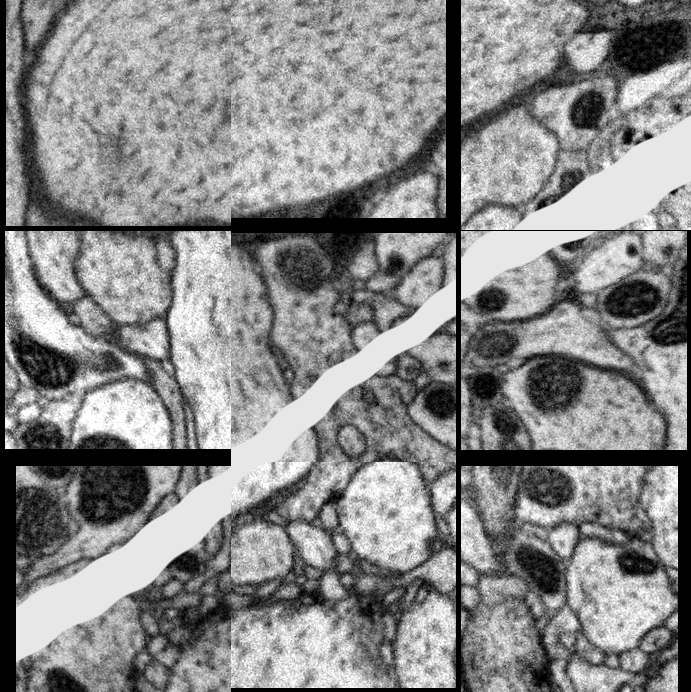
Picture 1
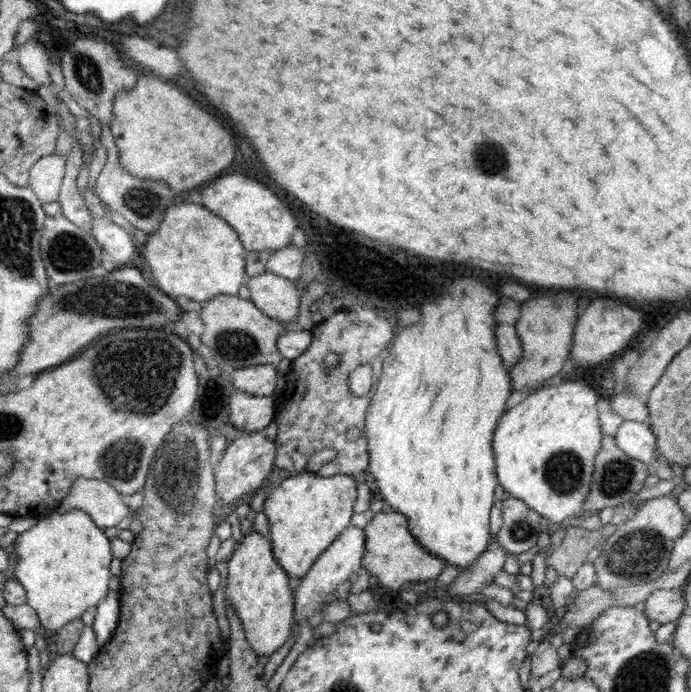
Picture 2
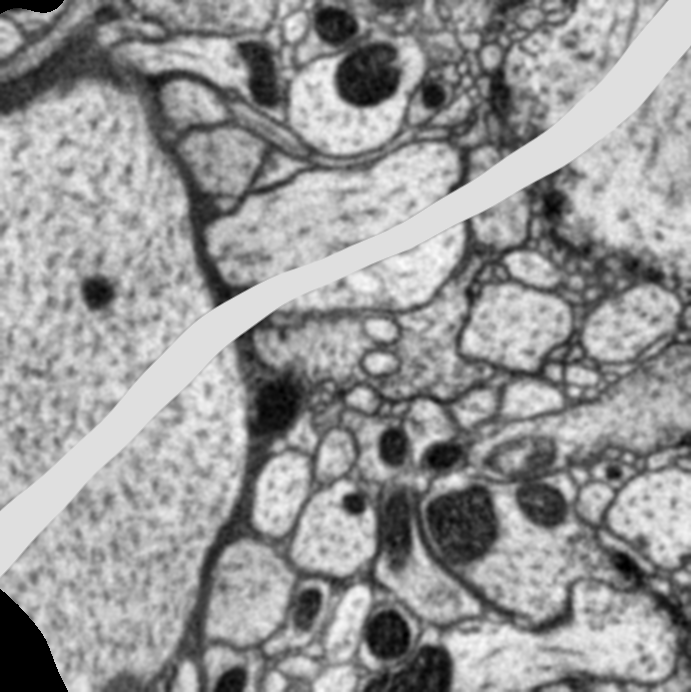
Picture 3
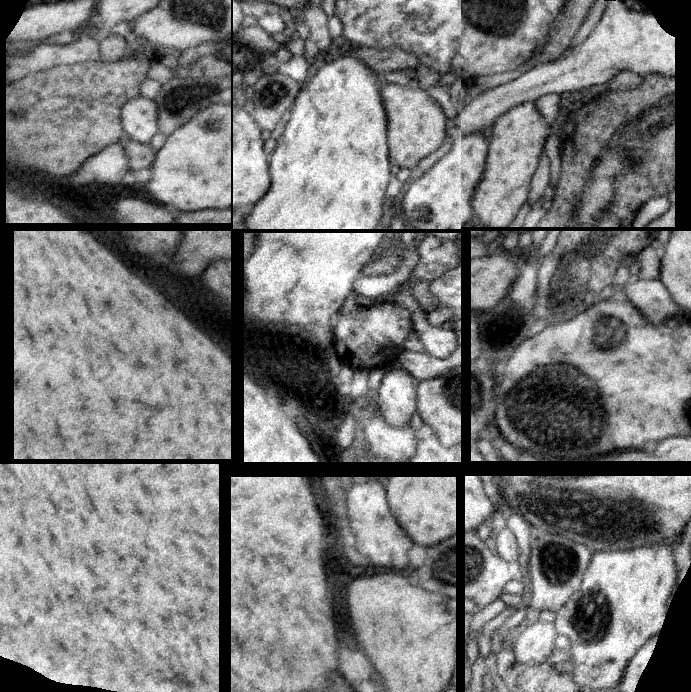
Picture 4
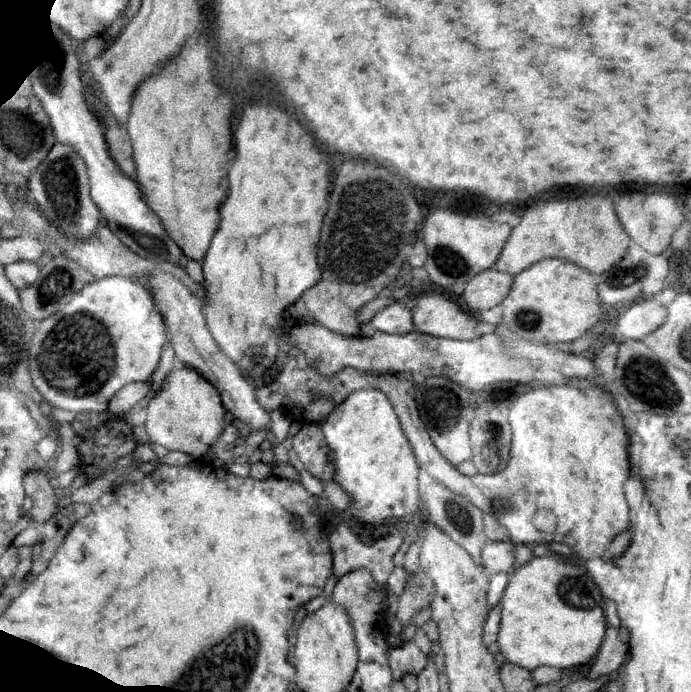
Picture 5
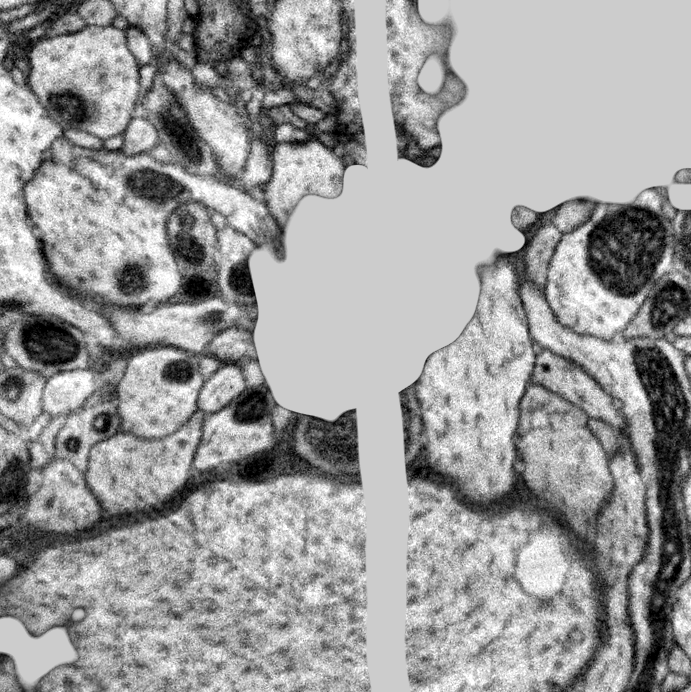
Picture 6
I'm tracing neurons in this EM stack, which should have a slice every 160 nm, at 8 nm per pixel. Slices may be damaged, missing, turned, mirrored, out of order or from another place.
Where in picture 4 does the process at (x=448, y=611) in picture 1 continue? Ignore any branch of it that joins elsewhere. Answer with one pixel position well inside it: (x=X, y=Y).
(x=516, y=141)

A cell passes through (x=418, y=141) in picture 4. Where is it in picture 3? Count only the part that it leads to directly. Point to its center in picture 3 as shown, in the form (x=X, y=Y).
(x=501, y=224)

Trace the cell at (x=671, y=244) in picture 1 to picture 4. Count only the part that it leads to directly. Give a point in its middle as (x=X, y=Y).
(x=534, y=645)

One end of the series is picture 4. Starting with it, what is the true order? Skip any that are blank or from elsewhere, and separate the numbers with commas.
4, 2, 3, 1, 6, 5

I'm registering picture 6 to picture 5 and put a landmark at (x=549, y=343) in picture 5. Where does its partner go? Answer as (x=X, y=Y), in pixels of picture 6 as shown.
(x=148, y=351)

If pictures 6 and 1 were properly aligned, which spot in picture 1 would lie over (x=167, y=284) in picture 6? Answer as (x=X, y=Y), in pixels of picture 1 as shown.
(x=521, y=379)

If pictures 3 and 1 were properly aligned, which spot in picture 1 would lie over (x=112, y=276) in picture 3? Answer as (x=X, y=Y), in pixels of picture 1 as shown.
(x=200, y=146)

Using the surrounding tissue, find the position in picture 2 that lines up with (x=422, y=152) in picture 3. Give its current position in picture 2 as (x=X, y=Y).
(x=473, y=502)

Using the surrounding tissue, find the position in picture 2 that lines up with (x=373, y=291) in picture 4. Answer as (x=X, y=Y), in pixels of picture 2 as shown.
(x=355, y=394)

